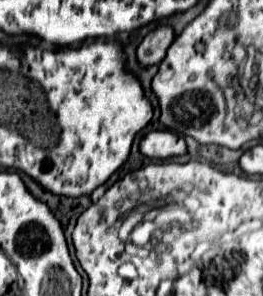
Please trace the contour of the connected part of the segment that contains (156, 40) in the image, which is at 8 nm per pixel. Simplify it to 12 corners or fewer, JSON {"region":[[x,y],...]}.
{"region":[[159,25],[137,49],[143,67],[163,61],[175,33]]}

